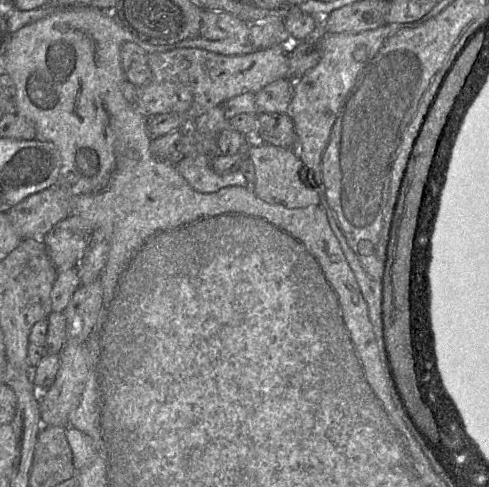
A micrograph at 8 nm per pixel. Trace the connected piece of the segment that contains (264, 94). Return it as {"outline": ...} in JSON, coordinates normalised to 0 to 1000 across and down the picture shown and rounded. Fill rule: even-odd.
{"outline":[[[569,162],[521,191],[530,230],[589,232],[599,199],[597,162]]]}

